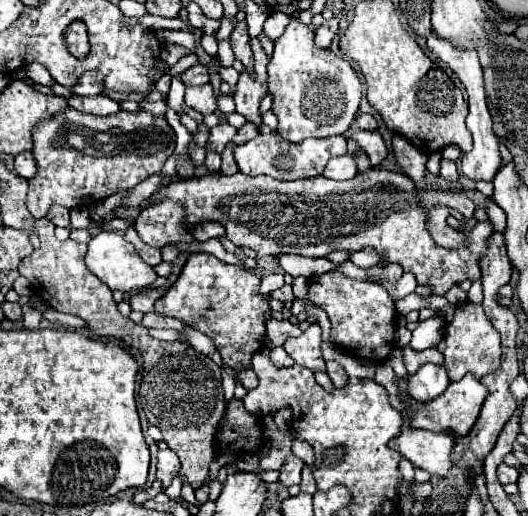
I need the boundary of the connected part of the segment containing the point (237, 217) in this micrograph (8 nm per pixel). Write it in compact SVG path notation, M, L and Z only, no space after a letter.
M369 168L359 172L355 178L337 182L325 176L315 176L309 180L283 182L269 176L245 176L241 172L233 176L209 174L205 178L187 178L171 182L151 196L151 202L161 200L179 200L185 204L185 212L189 214L189 224L199 224L205 220L221 222L227 230L227 238L235 246L249 246L259 256L265 254L303 254L303 256L327 256L333 250L363 250L365 246L375 248L379 254L387 256L389 264L385 268L357 268L353 262L345 262L337 266L349 278L359 280L397 280L405 272L413 272L417 284L429 286L429 298L419 298L417 294L409 294L403 300L395 302L399 314L409 314L411 310L433 308L443 312L449 302L443 296L455 284L463 280L475 280L469 290L469 300L481 304L483 288L481 288L481 270L477 260L487 248L487 240L493 234L493 226L489 222L481 222L469 234L469 246L461 246L461 250L445 250L433 244L429 236L425 218L429 216L429 206L449 206L459 210L461 214L471 216L475 204L455 192L441 192L435 186L423 190L419 194L415 182L403 172L393 172L387 168Z

